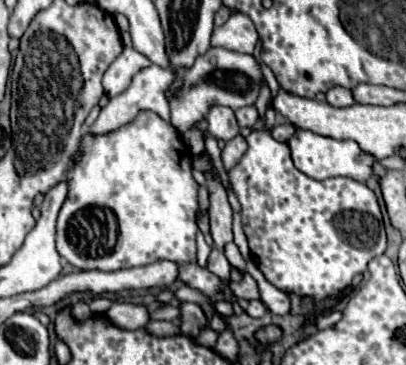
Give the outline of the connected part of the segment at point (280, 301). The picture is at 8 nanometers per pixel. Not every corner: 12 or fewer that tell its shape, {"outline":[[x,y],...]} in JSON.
{"outline":[[256,263],[246,271],[260,289],[260,301],[274,315],[290,311],[290,299],[264,279]]}

